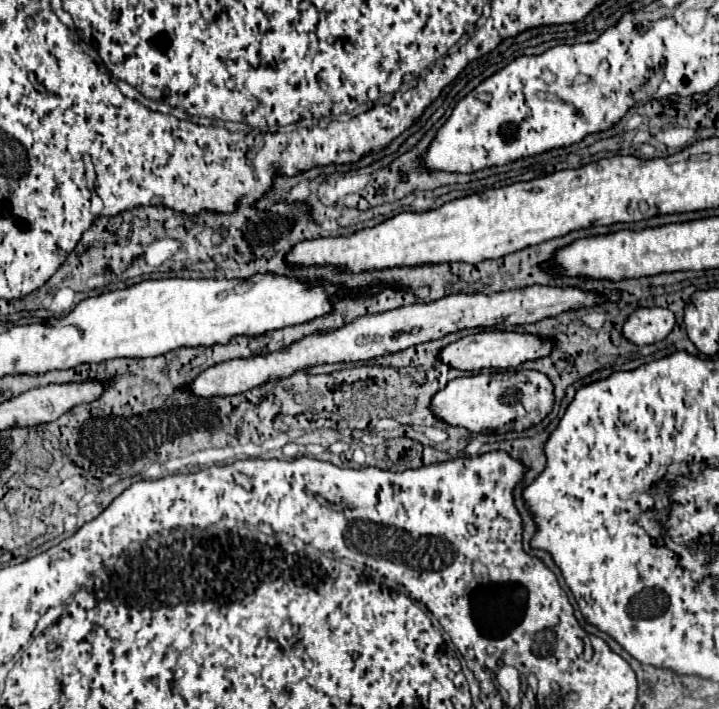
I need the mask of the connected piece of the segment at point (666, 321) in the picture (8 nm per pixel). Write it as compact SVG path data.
M636 308L624 322L622 334L628 342L644 346L664 340L674 328L674 314L666 308Z

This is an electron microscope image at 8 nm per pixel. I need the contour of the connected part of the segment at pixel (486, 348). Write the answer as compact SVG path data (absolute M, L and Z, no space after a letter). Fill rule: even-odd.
M486 330L472 336L464 336L438 352L438 360L446 366L476 372L482 368L518 368L526 360L542 358L542 354L550 354L550 342L542 342L542 338L534 338L530 334L518 332L498 332Z

